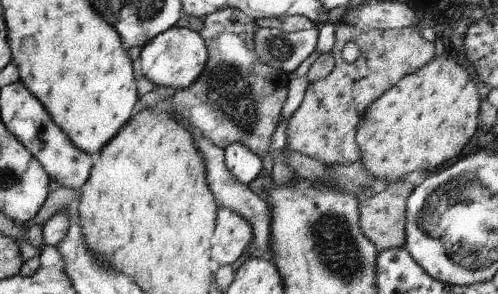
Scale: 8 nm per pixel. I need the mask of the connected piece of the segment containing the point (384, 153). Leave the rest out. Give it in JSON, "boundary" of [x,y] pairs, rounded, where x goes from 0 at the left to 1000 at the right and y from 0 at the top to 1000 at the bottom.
{"boundary":[[[886,173],[853,228],[783,296],[735,381],[721,422],[725,541],[743,595],[771,619],[851,599],[912,541],[960,439],[964,310],[916,197]]]}

